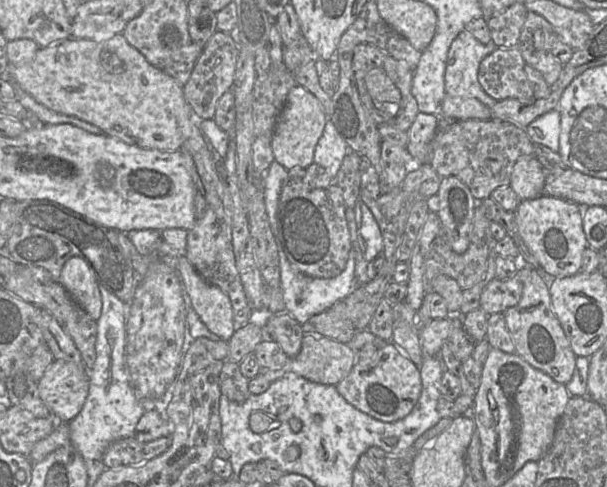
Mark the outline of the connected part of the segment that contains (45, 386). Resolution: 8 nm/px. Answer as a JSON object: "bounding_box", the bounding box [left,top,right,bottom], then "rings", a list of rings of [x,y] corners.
{"bounding_box":[37,359,89,423],"rings":[[[55,359],[37,383],[40,398],[59,422],[70,423],[81,411],[89,392],[88,369]]]}

